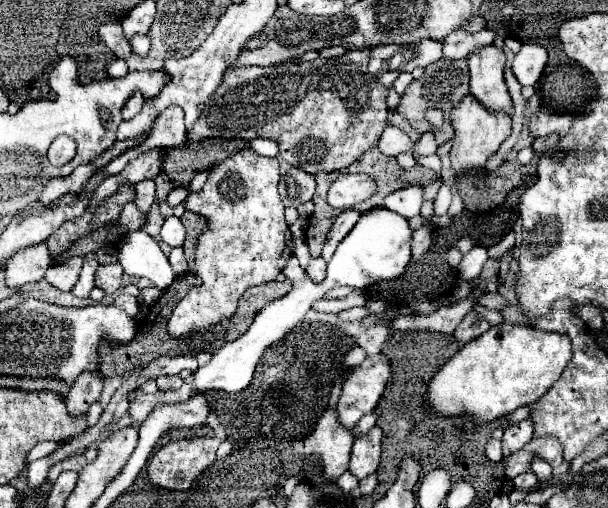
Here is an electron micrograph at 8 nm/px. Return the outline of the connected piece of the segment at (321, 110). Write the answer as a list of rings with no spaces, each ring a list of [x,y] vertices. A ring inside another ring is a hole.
[[[348,50],[340,58],[312,60],[312,62],[288,62],[274,66],[244,66],[228,68],[224,82],[212,94],[198,122],[194,124],[188,142],[198,142],[202,138],[270,138],[278,142],[280,156],[288,164],[302,168],[308,174],[334,172],[348,168],[366,150],[370,150],[386,128],[386,88],[374,76],[368,76],[368,50],[352,52]]]

